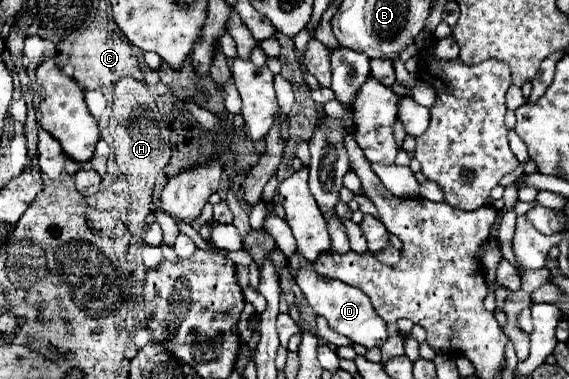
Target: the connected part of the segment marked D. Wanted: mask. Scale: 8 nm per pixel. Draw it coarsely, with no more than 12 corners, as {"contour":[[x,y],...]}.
{"contour":[[298,272],[296,282],[332,330],[382,346],[386,322],[362,290]]}

